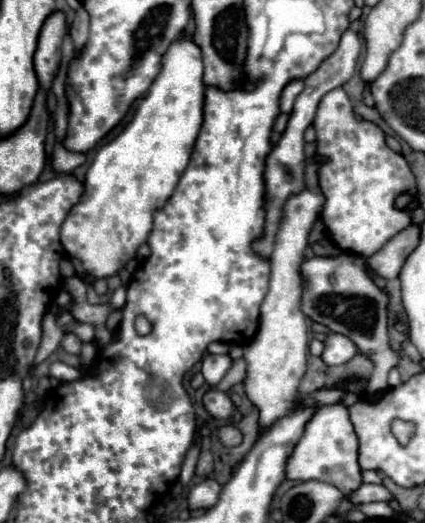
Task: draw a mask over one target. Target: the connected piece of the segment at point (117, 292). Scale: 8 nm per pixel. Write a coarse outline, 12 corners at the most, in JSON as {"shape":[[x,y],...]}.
{"shape":[[120,285],[110,293],[108,305],[122,309],[126,287]]}

